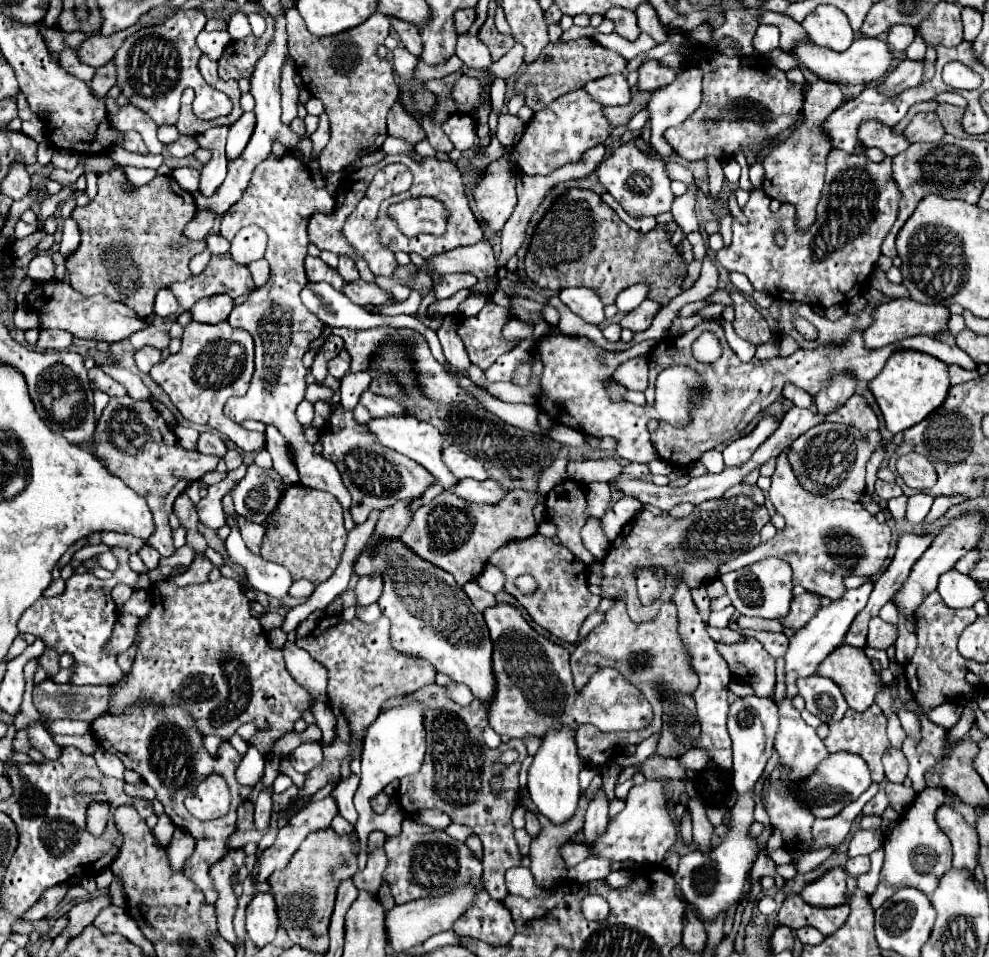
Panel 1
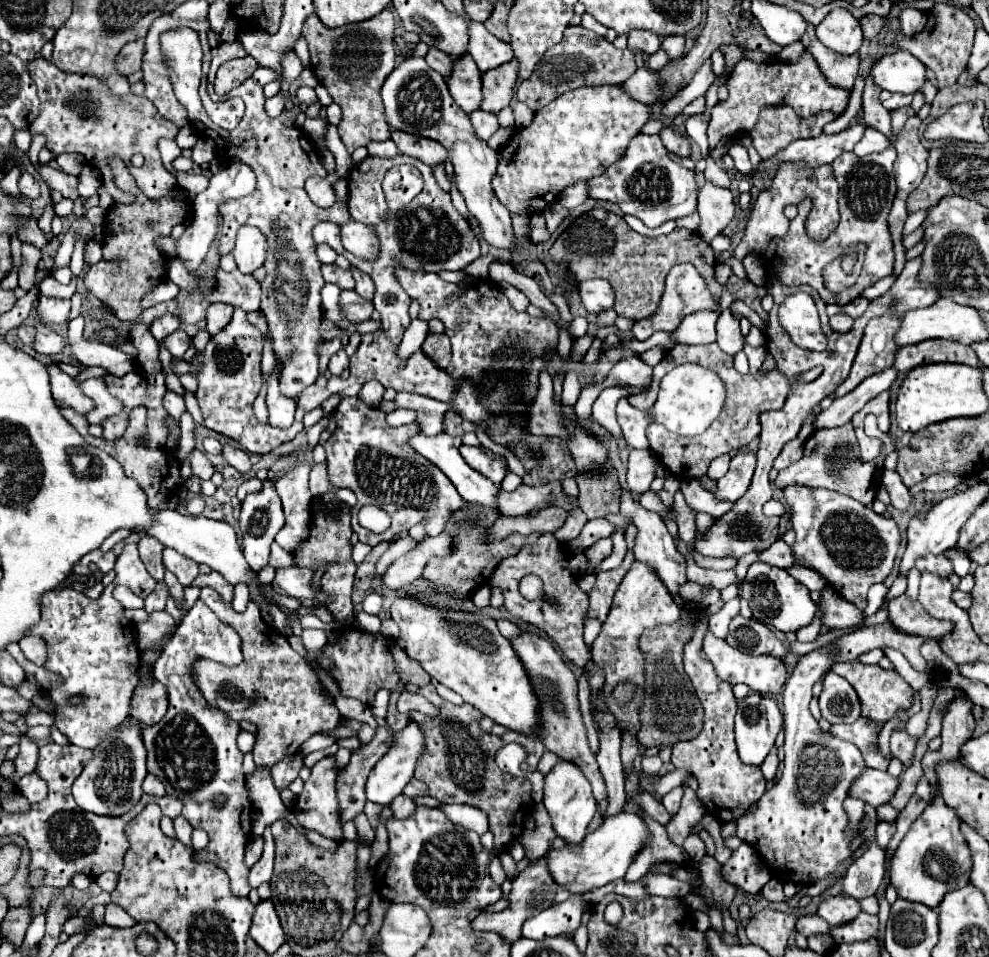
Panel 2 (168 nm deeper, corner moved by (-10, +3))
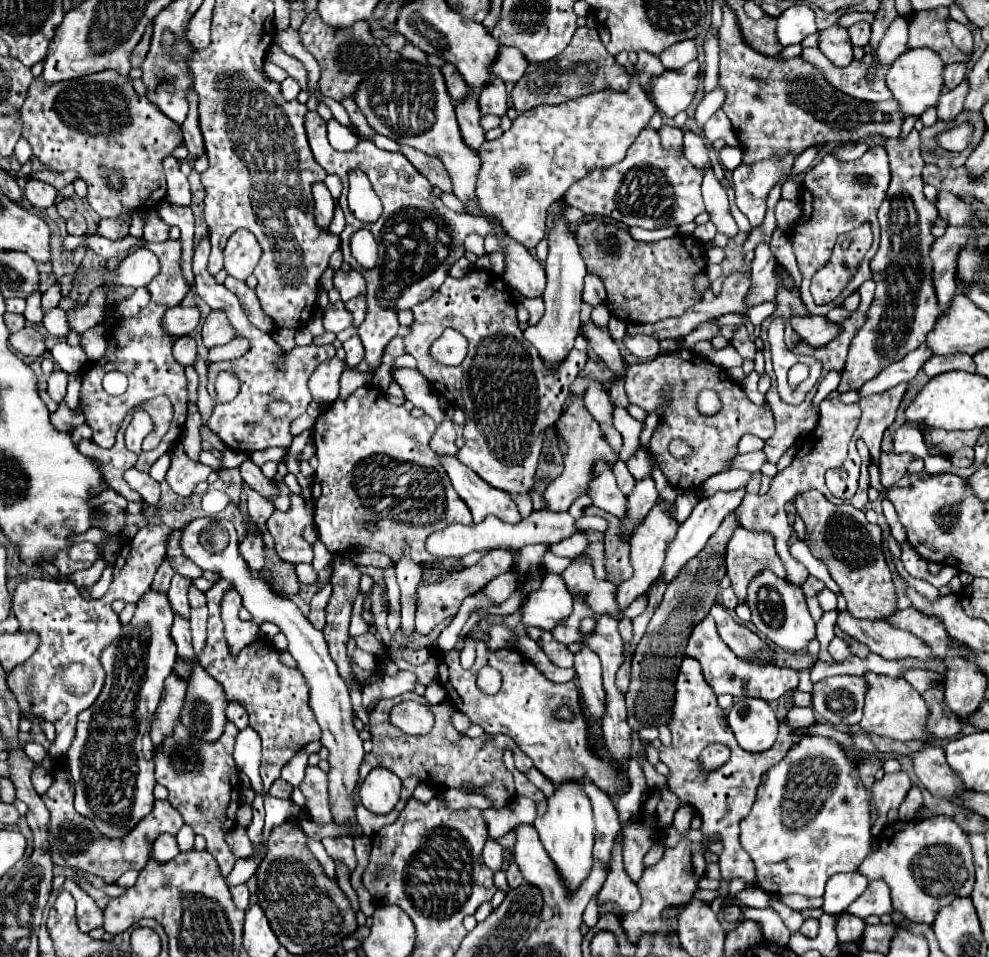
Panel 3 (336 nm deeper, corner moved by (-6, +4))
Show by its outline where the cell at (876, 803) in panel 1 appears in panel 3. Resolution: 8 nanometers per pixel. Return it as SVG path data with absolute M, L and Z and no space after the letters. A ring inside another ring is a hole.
M912 784L910 786L910 792L906 794L906 798L902 802L902 806L898 808L900 810L900 818L902 820L916 818L916 812L918 812L920 806L922 806L922 792L920 792L920 788L916 784Z

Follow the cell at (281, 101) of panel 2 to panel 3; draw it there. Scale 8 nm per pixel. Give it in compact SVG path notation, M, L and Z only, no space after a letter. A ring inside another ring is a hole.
M286 78L286 80L280 84L280 88L282 88L284 100L294 100L294 98L298 96L298 92L300 92L300 86L296 84L294 78Z

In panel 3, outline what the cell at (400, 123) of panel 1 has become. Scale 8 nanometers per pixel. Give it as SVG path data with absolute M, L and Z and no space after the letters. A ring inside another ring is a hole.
M400 146L400 152L414 164L414 168L424 174L432 186L444 190L444 192L452 192L452 184L450 184L450 176L446 174L446 168L442 166L442 162L434 156L422 154L420 150L414 150L410 146Z

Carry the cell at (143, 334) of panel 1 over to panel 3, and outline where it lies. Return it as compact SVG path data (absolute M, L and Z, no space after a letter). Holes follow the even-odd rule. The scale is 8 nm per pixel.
M180 336L174 342L174 350L172 350L174 358L182 364L182 366L192 366L196 360L196 342L192 336Z

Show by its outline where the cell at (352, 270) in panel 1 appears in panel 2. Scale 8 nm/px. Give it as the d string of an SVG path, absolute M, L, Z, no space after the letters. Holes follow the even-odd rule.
M352 269L352 275L354 275L354 279L356 279L354 291L356 291L362 299L372 301L372 299L374 299L374 281L372 281L370 277L366 277L366 275L364 275L362 271L358 271L358 269Z

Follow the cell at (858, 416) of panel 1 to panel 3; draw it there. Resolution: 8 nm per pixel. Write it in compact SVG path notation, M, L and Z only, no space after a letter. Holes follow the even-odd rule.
M898 384L882 394L870 396L860 400L860 410L862 410L862 418L860 424L854 432L854 438L862 438L870 451L874 464L879 464L881 455L881 442L884 430L894 422L896 418L896 410L898 404L906 392L908 384Z

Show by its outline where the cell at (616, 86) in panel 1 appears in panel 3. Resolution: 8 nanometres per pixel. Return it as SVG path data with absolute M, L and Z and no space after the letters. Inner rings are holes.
M694 60L680 70L664 70L650 80L650 98L662 114L674 118L690 106L698 90L698 68L700 64Z

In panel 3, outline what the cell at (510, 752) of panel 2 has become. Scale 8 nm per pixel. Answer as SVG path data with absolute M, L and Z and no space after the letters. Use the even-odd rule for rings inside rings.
M506 754L504 758L508 758L508 762L504 762L504 764L506 764L506 766L512 770L512 774L514 774L514 782L516 782L516 792L518 792L518 796L526 796L526 798L530 798L530 800L534 800L534 802L544 800L546 796L544 796L522 772L518 772L514 766L510 766L510 764L514 764L512 754Z

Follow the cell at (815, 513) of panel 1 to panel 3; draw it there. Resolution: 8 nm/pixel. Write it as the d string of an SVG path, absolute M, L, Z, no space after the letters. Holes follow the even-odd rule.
M818 490L796 494L794 504L806 524L806 544L810 552L826 564L832 580L840 586L840 592L848 602L850 614L866 620L882 620L896 612L892 574L882 552L882 528L870 524L864 512L852 504L832 504Z

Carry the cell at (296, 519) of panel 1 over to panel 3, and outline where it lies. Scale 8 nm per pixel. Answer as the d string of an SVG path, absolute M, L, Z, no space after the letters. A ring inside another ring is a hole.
M324 582L324 584L320 584L318 592L314 594L314 598L310 602L310 614L308 614L308 618L310 618L310 622L318 630L324 628L324 608L326 608L326 604L330 600L330 594L332 594L332 584Z

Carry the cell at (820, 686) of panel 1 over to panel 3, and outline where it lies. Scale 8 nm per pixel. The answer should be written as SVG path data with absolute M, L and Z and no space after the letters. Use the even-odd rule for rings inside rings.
M832 676L814 684L812 708L832 726L852 726L862 718L866 682L862 676Z

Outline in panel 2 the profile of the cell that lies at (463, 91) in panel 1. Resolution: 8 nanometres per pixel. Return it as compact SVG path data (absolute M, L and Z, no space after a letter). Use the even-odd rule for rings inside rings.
M510 61L508 65L500 65L496 69L490 69L482 75L482 111L488 113L500 113L500 109L510 105L512 89L518 79L518 63Z

